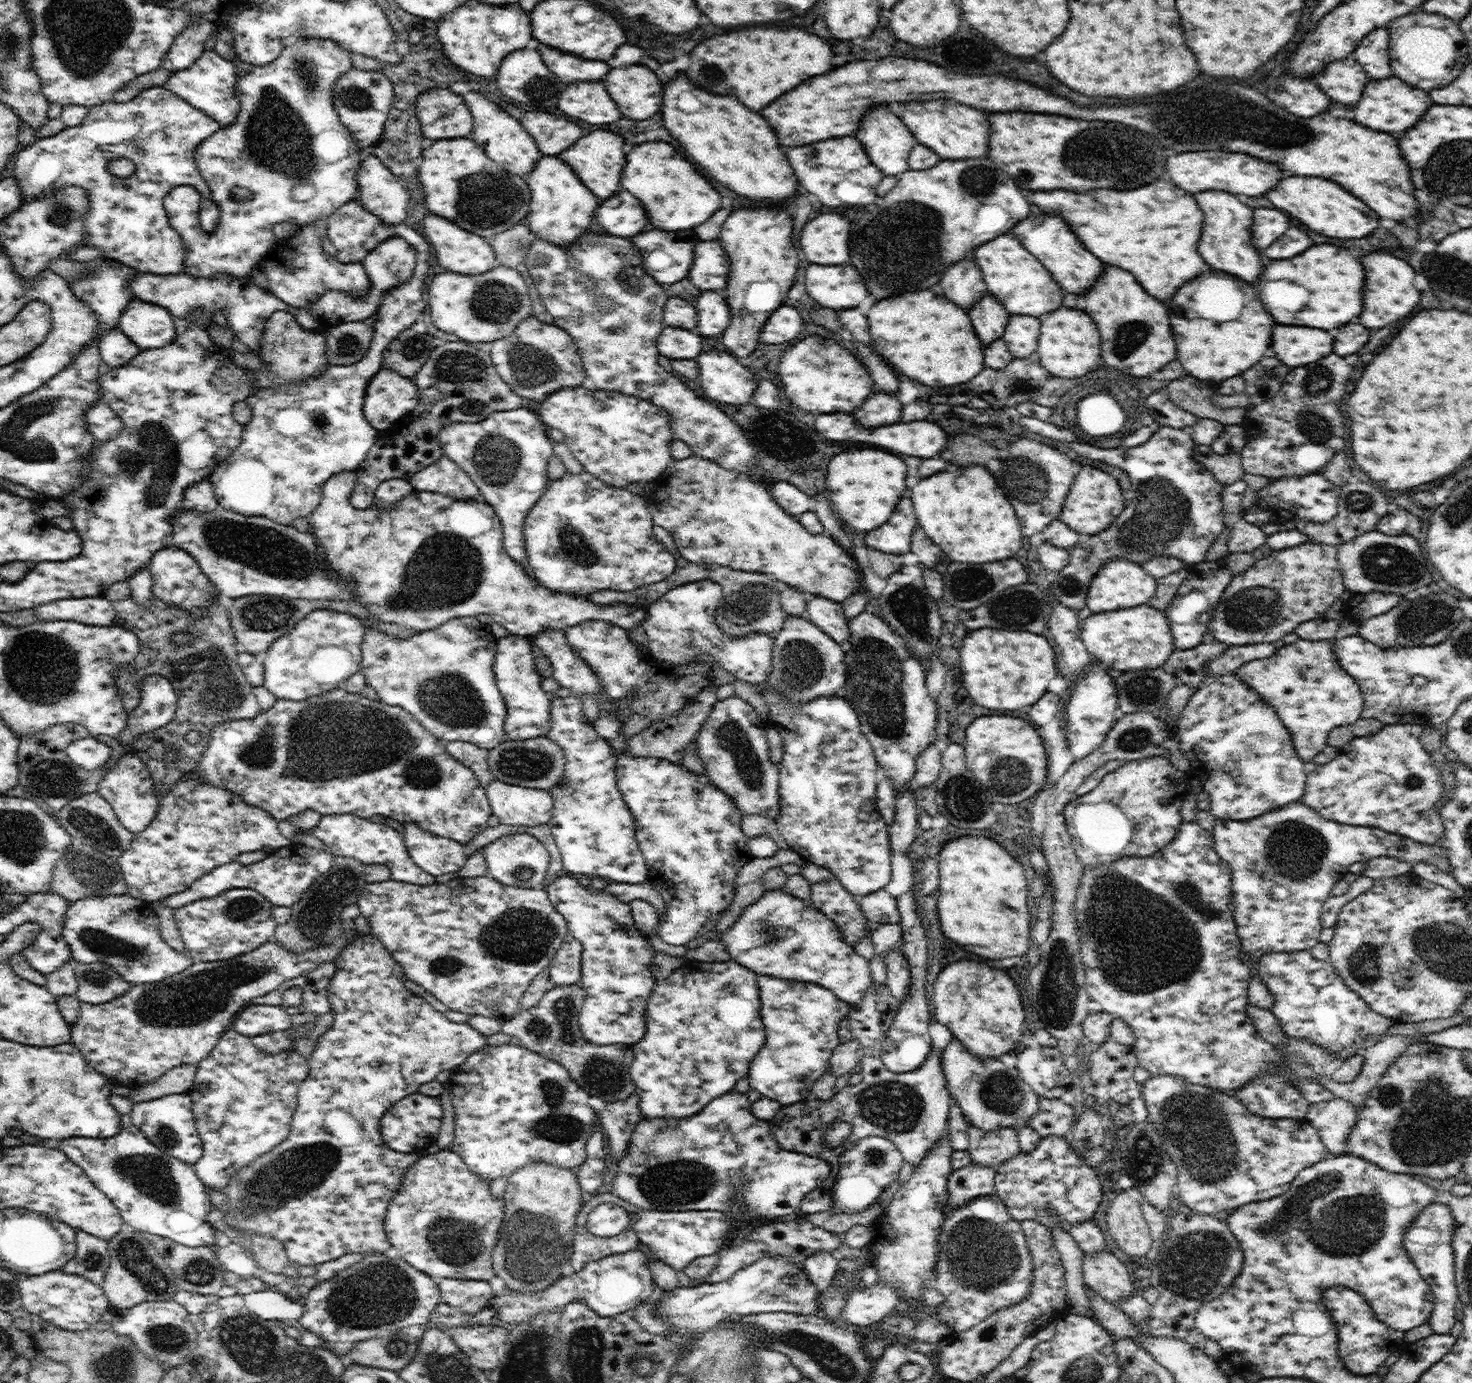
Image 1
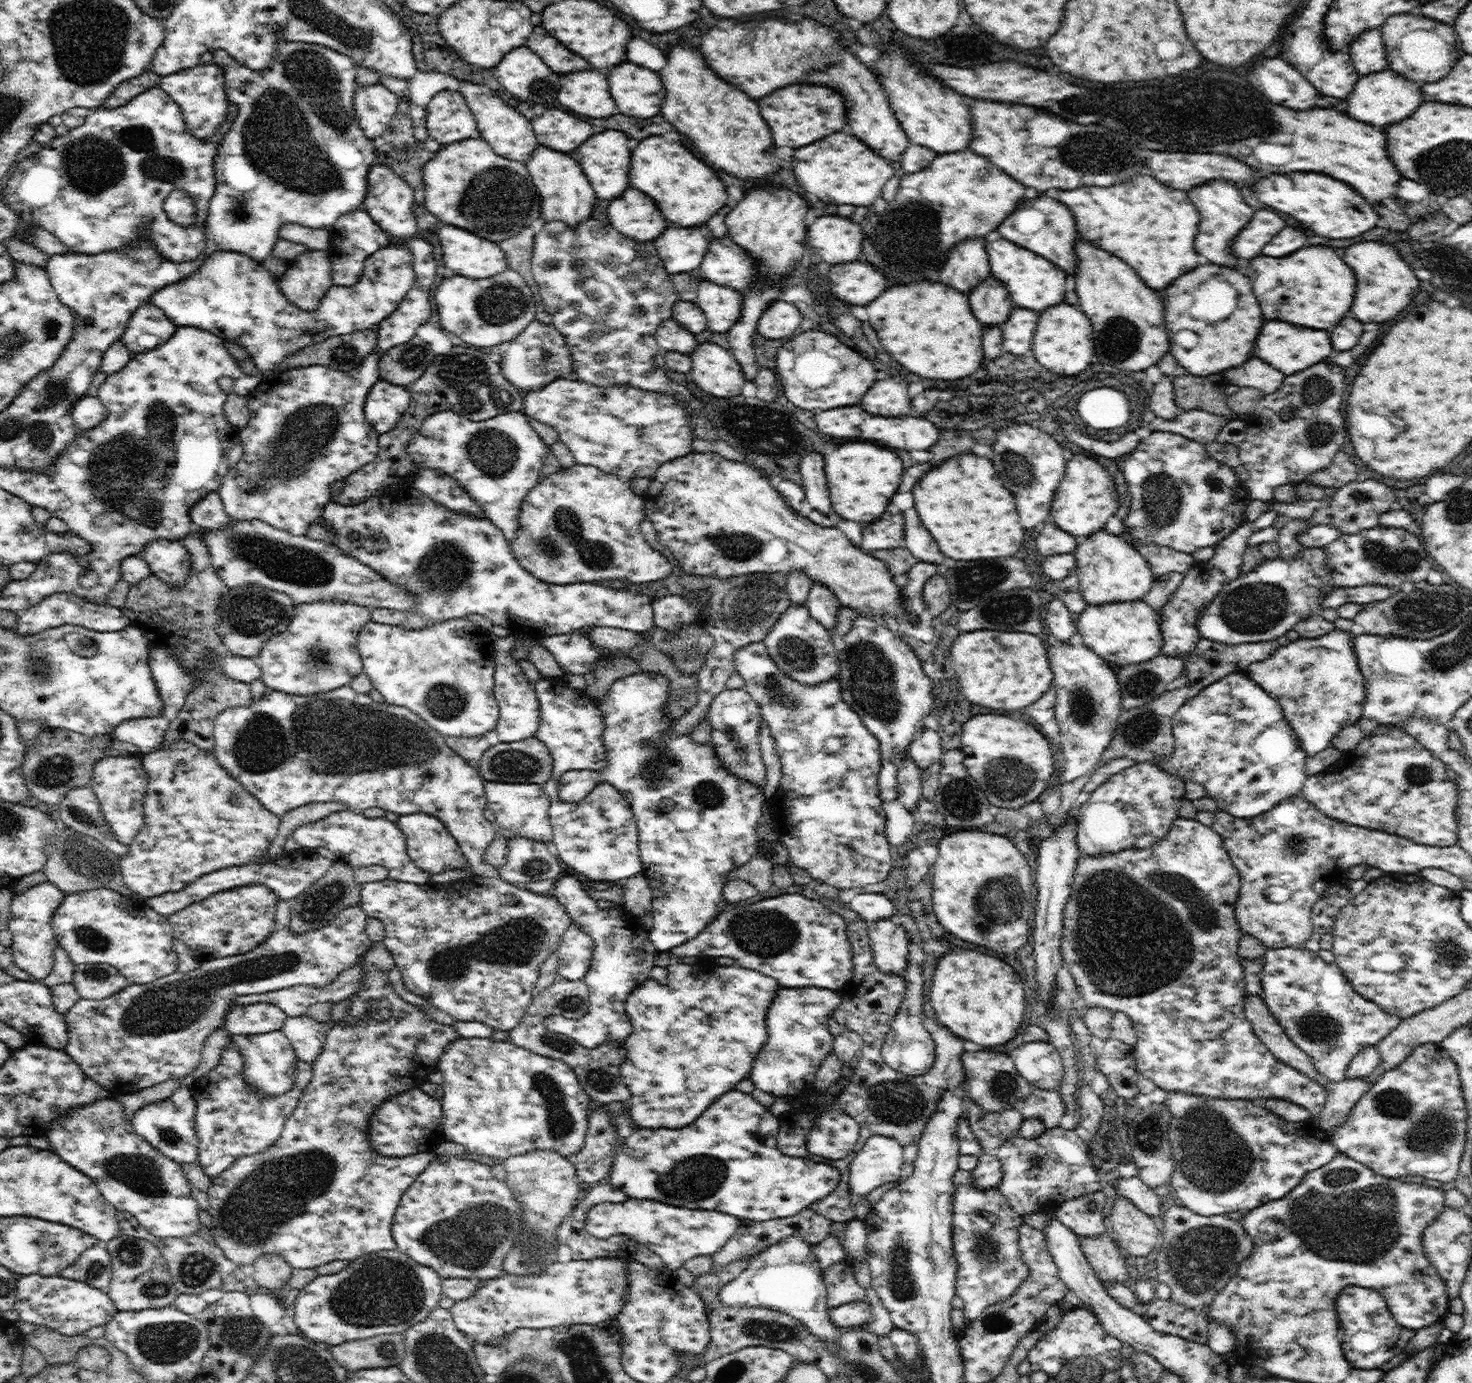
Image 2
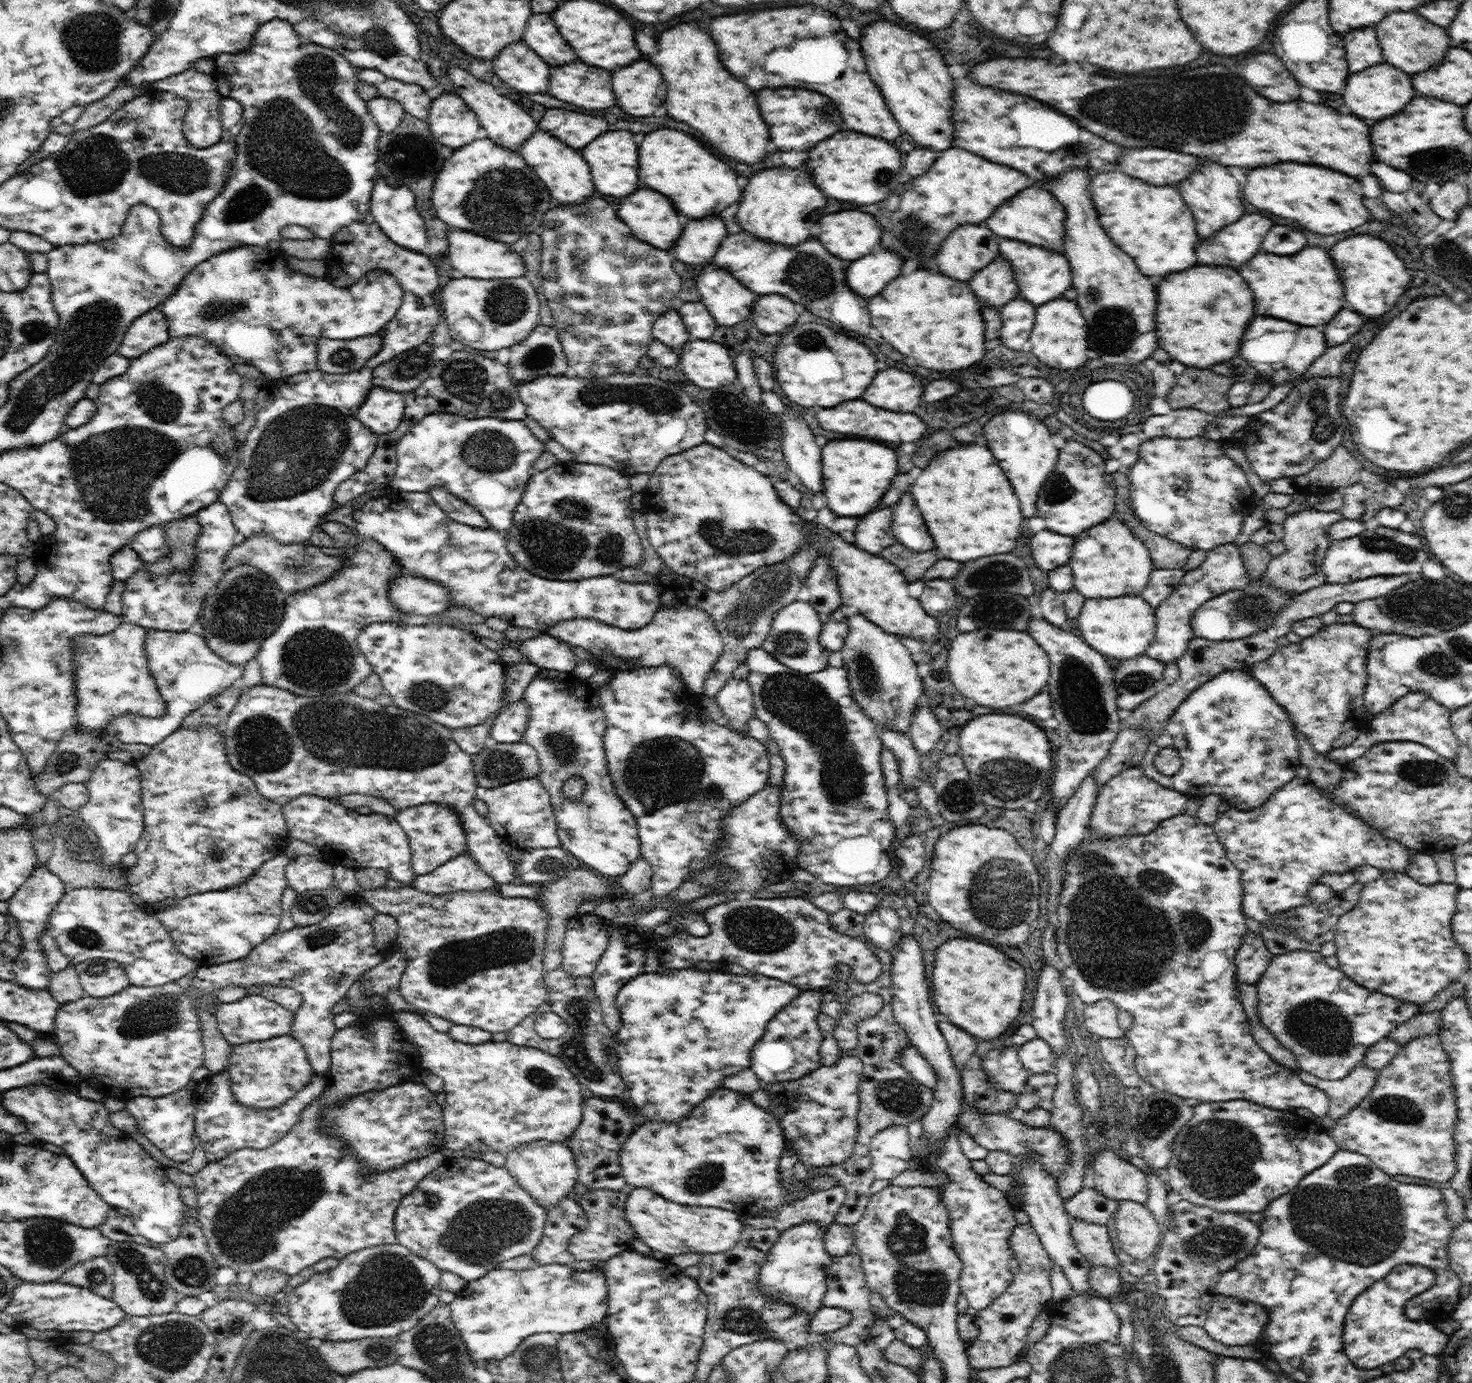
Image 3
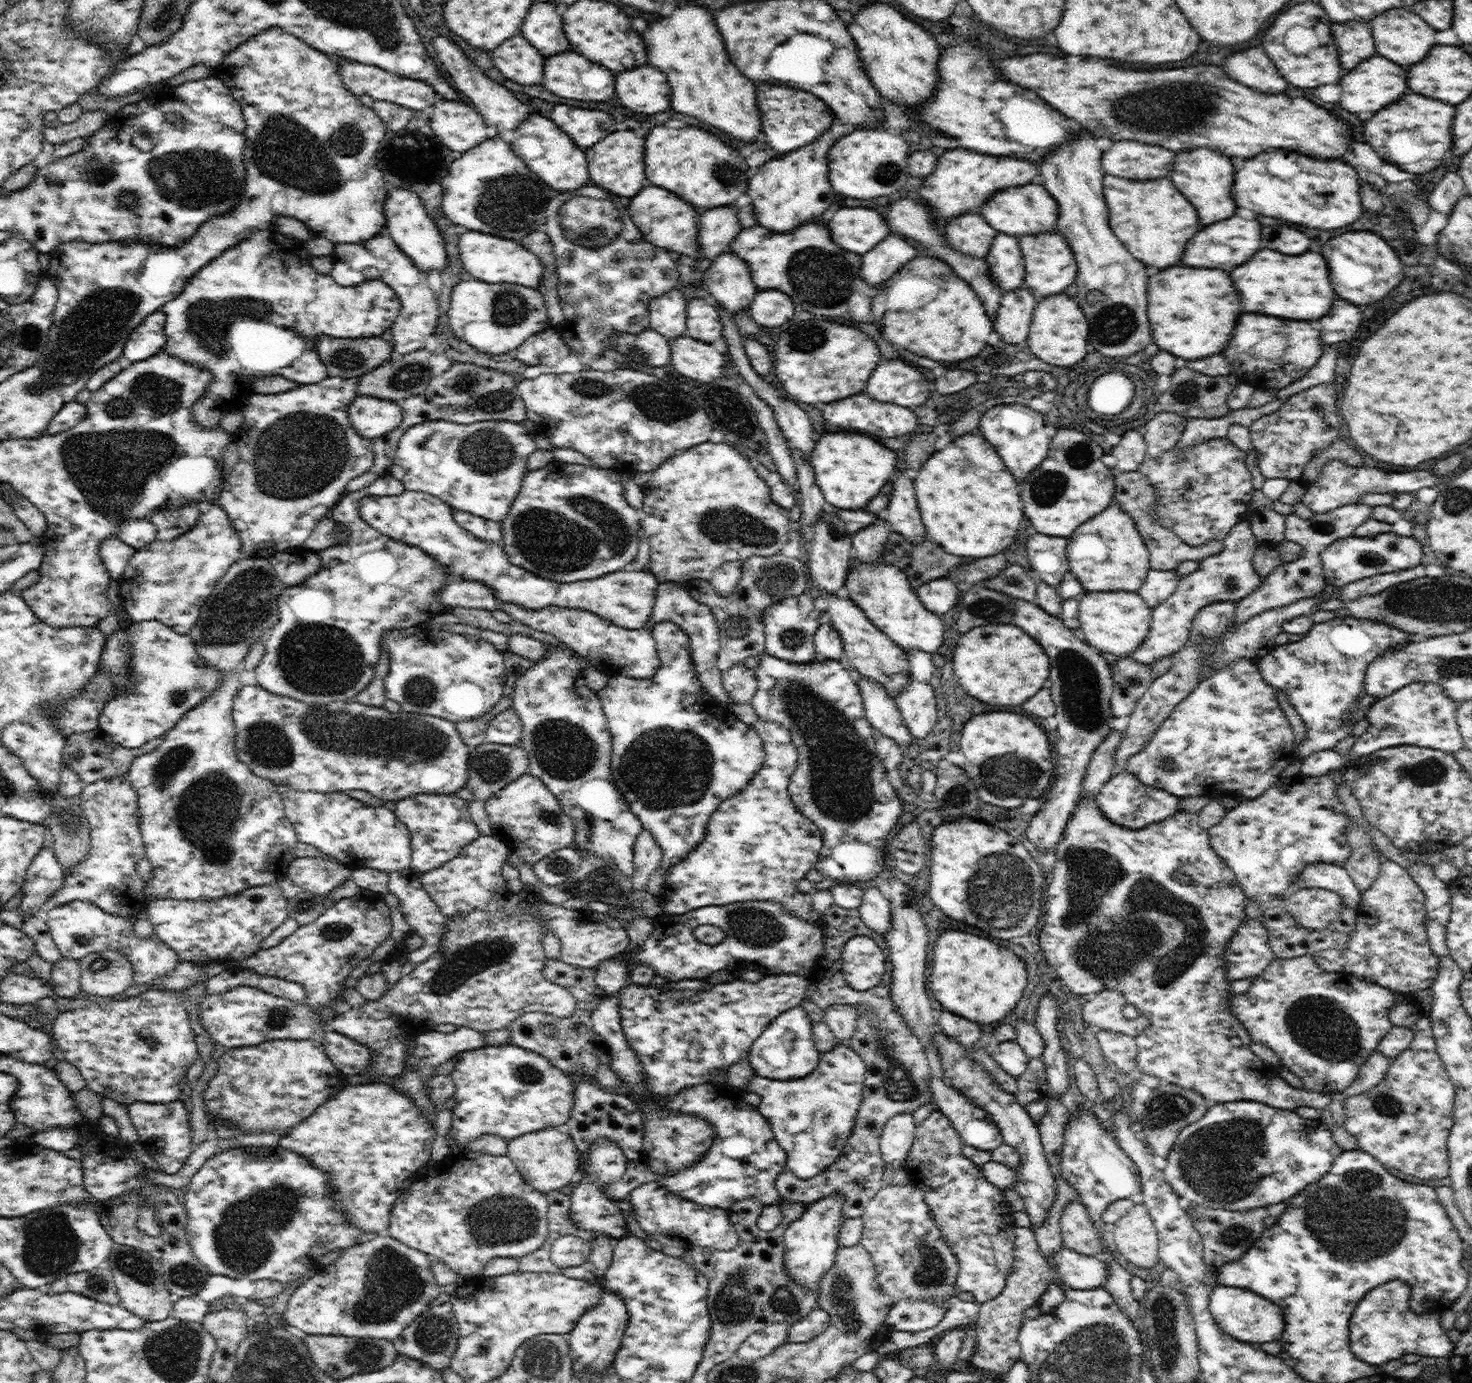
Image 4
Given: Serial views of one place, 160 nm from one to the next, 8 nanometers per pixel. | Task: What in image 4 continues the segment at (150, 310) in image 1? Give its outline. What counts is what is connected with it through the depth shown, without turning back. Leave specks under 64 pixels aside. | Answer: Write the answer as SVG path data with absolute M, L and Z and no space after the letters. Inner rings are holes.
M158 310L144 318L131 332L123 356L132 363L143 361L163 349L165 342L165 314L162 310Z

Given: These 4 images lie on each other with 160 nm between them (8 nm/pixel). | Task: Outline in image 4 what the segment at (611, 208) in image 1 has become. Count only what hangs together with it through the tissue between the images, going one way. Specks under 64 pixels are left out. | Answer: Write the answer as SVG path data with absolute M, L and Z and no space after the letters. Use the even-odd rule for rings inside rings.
M644 186L642 192L636 194L636 198L632 198L628 214L636 222L644 238L653 245L681 254L686 258L702 258L698 244L698 222L696 222L698 212L682 198L676 198L676 194L664 188Z

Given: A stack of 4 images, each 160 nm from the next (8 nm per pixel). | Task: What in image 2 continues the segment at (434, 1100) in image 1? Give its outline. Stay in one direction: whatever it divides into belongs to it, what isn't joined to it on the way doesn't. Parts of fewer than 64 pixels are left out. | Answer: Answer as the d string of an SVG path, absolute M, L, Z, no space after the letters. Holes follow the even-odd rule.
M416 1087L398 1096L387 1098L372 1113L369 1120L369 1139L376 1153L386 1157L411 1157L420 1152L433 1152L445 1141L442 1130L441 1100L434 1099Z

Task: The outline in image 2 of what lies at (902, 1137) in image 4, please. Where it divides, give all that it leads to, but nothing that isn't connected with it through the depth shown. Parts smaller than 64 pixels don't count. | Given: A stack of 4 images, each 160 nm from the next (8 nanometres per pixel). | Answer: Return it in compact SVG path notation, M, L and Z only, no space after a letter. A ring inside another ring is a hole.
M874 1135L864 1143L863 1149L850 1163L849 1190L858 1200L861 1196L870 1196L872 1190L886 1182L900 1178L904 1164L903 1146L895 1139L884 1135Z

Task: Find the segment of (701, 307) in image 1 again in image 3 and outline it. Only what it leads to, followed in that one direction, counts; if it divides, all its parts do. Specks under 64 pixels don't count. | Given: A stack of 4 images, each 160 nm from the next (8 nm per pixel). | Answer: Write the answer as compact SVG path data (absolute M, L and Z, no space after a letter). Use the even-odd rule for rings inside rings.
M706 264L696 279L700 302L708 308L717 326L734 326L748 318L755 293L737 278L714 264Z

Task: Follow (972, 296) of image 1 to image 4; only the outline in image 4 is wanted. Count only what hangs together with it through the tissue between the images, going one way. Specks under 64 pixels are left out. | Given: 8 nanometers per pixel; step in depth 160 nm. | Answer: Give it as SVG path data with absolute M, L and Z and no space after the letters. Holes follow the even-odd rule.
M981 213L961 214L948 220L945 226L945 235L953 249L978 258L985 258L997 233Z

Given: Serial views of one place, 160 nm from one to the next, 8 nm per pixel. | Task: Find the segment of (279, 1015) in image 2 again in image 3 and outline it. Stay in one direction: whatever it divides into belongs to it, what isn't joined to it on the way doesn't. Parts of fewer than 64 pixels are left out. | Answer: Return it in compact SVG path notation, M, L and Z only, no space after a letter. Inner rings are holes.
M246 994L236 1002L217 1003L213 1012L222 1036L232 1045L290 1035L295 1014L294 1011L286 1010L281 1004L259 994Z

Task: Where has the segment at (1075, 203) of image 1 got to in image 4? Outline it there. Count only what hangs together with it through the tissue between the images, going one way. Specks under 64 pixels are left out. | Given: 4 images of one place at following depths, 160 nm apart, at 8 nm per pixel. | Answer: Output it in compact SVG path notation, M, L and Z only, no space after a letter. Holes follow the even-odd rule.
M1106 174L1104 194L1108 210L1112 212L1110 226L1114 234L1132 252L1132 256L1142 260L1146 266L1168 268L1178 264L1188 238L1192 238L1202 226L1194 206L1174 188L1172 180L1168 178L1140 182Z

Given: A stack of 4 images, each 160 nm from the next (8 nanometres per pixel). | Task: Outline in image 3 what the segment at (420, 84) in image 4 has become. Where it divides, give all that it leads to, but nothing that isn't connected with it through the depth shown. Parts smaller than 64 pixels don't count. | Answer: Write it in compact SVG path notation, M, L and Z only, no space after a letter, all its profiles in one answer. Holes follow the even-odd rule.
M359 69L357 75L359 81L373 84L379 96L397 100L411 118L426 120L433 98L421 86L388 78L374 69Z

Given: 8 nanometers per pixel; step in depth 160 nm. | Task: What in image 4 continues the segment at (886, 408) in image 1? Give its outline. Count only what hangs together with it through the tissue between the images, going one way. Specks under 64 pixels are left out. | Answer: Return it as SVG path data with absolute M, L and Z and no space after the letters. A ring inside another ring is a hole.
M888 360L876 366L866 392L880 402L892 402L906 408L917 408L930 397L928 380L918 368L904 360Z

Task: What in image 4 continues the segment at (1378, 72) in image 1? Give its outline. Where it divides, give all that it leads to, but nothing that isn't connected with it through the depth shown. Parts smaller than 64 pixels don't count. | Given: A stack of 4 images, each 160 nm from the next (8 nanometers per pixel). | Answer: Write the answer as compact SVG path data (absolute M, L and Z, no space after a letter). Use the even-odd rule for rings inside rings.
M1331 21L1330 30L1336 46L1338 46L1337 50L1342 68L1352 70L1360 62L1364 62L1366 58L1376 54L1372 32L1362 22L1346 21L1335 23Z

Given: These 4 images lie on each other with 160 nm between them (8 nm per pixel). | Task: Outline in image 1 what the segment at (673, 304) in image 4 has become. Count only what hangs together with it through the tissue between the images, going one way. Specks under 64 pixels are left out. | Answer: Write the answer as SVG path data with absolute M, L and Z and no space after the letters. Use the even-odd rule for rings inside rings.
M665 326L657 338L660 355L674 359L697 359L702 350L702 336L695 330Z

